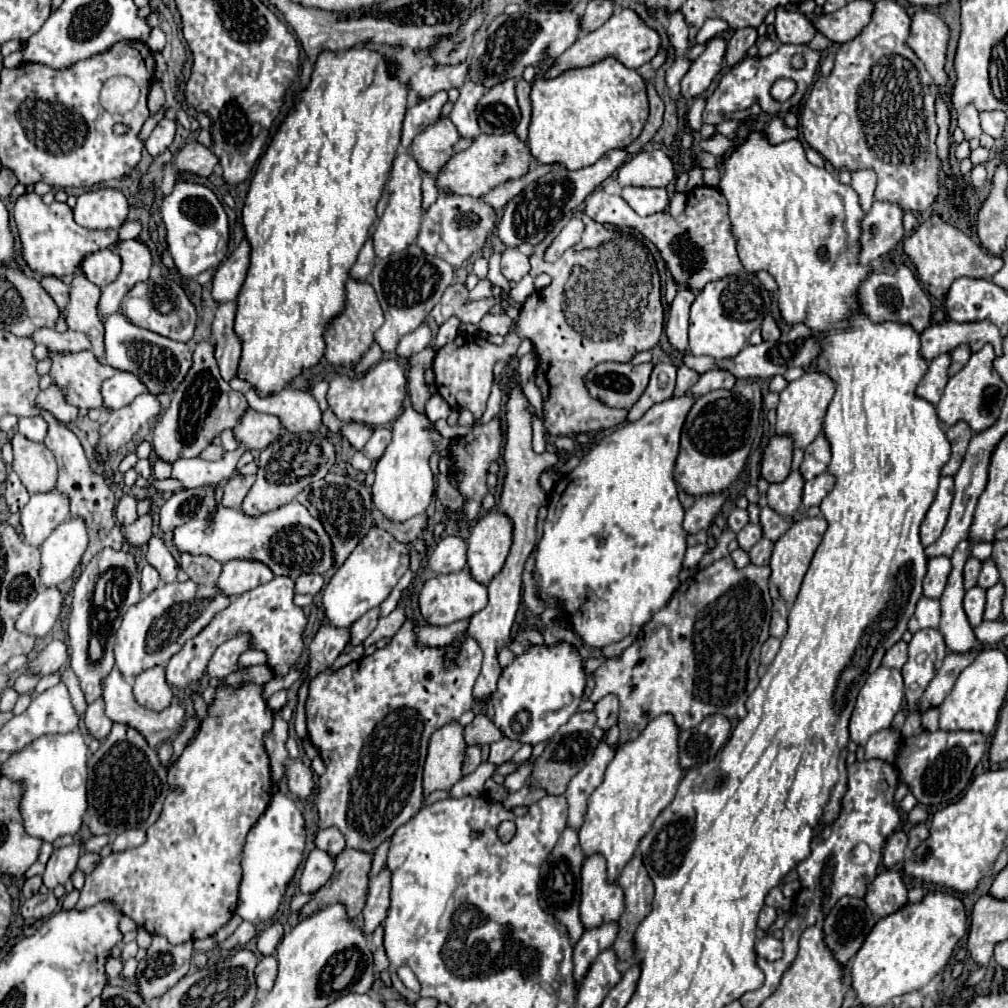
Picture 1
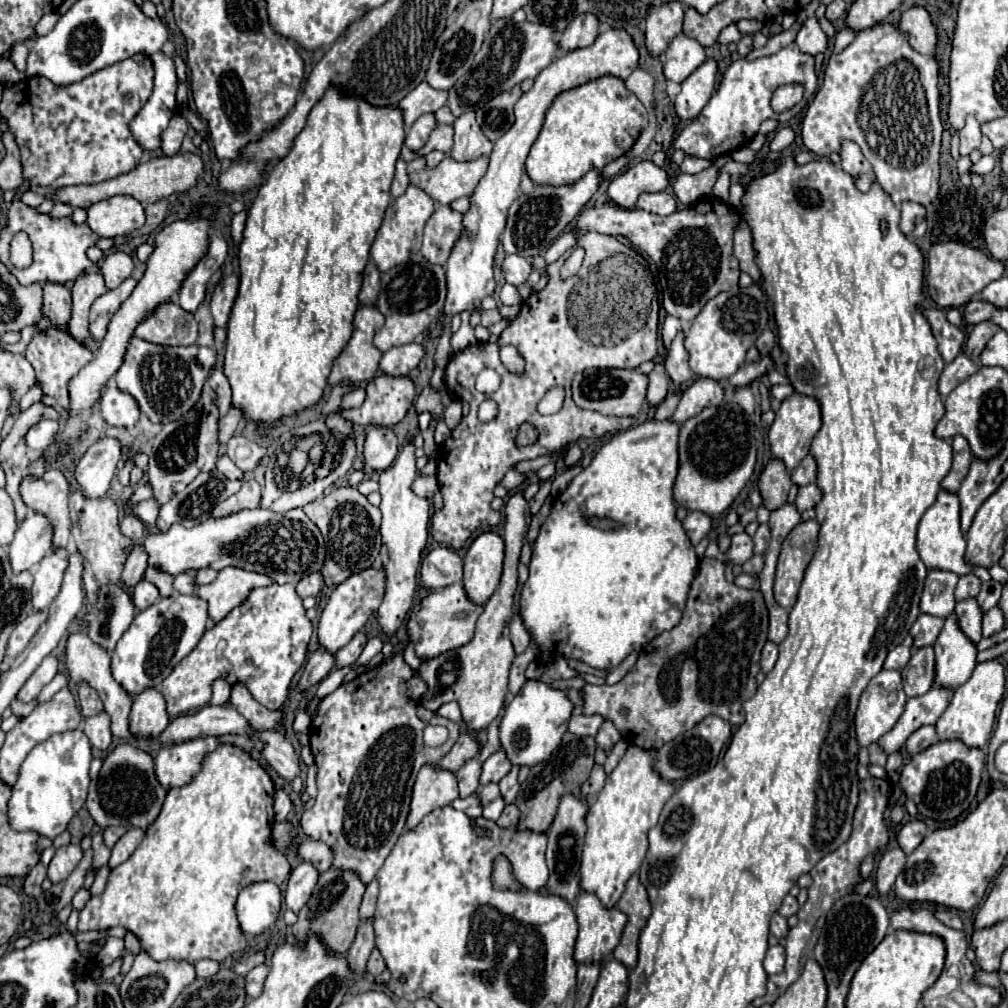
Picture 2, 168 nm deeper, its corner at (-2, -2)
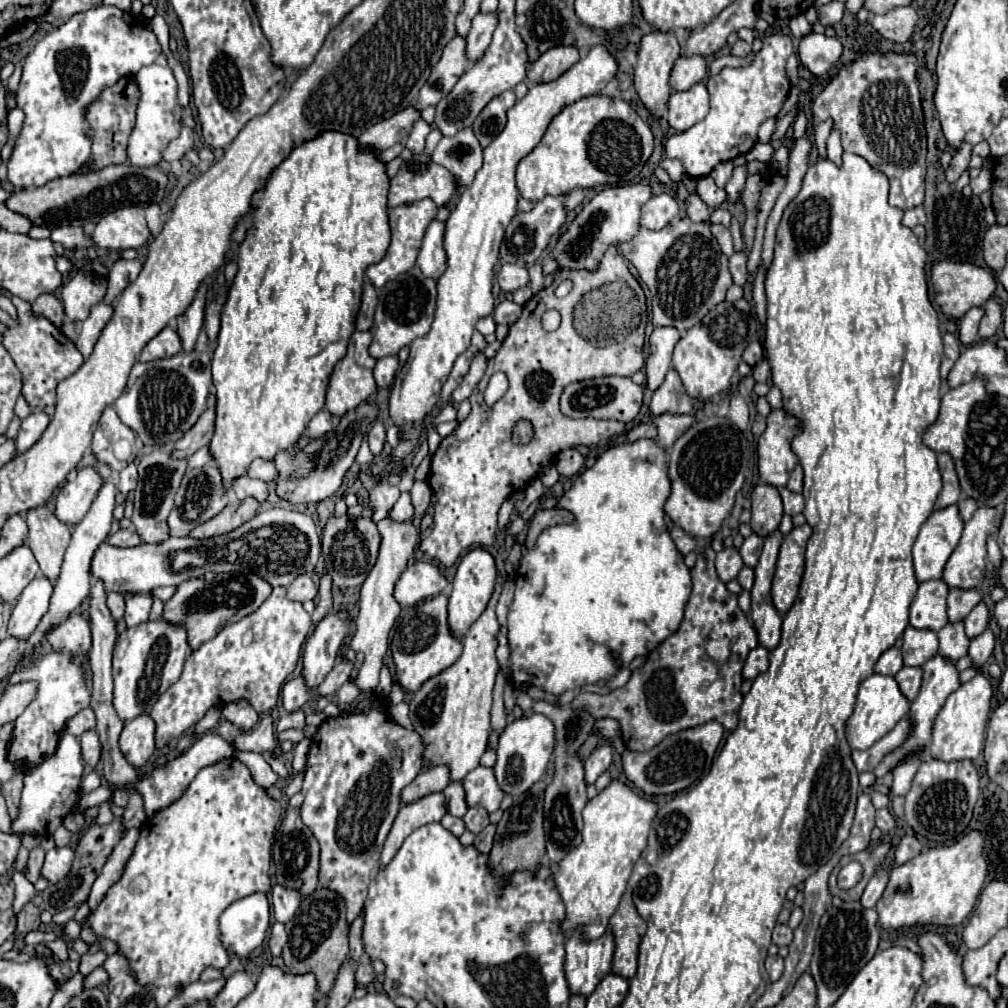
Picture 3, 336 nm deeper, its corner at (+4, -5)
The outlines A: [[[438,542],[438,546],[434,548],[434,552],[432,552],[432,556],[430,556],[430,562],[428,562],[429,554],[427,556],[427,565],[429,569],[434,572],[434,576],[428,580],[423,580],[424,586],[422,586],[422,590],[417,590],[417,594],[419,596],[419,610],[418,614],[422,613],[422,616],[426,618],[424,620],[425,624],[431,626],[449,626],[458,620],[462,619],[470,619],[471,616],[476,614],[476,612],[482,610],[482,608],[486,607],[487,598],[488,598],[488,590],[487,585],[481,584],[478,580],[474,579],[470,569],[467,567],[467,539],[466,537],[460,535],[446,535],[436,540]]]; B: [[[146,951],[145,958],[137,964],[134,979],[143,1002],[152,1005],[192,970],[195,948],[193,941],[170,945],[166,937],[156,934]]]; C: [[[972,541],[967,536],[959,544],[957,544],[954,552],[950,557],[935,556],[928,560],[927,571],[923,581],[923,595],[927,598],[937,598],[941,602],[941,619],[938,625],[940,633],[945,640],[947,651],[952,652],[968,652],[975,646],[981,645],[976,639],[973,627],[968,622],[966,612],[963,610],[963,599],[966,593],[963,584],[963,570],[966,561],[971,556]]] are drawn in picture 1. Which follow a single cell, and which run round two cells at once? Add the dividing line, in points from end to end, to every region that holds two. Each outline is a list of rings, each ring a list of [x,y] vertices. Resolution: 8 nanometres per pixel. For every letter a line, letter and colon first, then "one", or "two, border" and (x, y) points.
A: two, border (466, 567), (449, 573), (435, 574)
B: one
C: two, border (950, 557), (951, 569), (939, 599)

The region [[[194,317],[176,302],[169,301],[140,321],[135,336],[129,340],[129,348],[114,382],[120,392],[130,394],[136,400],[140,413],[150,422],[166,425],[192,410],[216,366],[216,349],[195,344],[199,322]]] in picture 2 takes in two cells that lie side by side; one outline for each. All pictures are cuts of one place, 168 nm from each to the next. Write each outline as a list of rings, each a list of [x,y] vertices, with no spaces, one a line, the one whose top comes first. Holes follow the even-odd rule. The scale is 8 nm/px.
[[[169,301],[158,306],[150,317],[140,321],[135,336],[161,346],[195,345],[199,335],[199,322],[194,317],[176,302]]]
[[[134,336],[129,340],[129,348],[114,382],[120,392],[130,394],[136,400],[140,413],[147,416],[150,422],[166,425],[179,420],[194,408],[216,363],[216,349],[210,347],[196,344],[161,346]]]

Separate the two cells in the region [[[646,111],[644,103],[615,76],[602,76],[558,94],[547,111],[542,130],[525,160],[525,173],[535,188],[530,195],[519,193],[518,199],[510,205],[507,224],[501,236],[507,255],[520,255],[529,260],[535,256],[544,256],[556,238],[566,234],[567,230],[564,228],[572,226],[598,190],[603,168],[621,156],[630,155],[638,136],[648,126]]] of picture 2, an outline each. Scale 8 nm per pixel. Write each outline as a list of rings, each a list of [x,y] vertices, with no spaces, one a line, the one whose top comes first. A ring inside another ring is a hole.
[[[602,76],[602,78],[591,80],[591,82],[587,82],[587,84],[558,94],[547,111],[542,130],[534,144],[532,144],[531,150],[525,160],[526,175],[528,175],[534,185],[565,186],[574,184],[574,182],[583,178],[590,170],[595,169],[602,171],[610,162],[614,162],[614,160],[621,158],[621,156],[630,155],[630,150],[632,150],[632,147],[636,144],[638,136],[640,136],[641,132],[648,126],[648,112],[646,111],[644,103],[640,102],[638,97],[624,86],[624,82],[620,78],[615,78],[615,76]]]
[[[590,170],[583,178],[565,186],[547,186],[547,185],[535,185],[535,188],[530,195],[519,193],[518,199],[510,205],[510,209],[507,217],[507,224],[504,229],[504,233],[501,236],[501,243],[507,255],[520,255],[524,258],[531,260],[535,256],[544,256],[550,245],[560,235],[566,234],[567,230],[564,230],[566,226],[572,226],[575,219],[579,217],[579,214],[585,209],[585,205],[589,202],[590,198],[594,196],[594,193],[598,190],[599,184],[601,184],[600,170]]]

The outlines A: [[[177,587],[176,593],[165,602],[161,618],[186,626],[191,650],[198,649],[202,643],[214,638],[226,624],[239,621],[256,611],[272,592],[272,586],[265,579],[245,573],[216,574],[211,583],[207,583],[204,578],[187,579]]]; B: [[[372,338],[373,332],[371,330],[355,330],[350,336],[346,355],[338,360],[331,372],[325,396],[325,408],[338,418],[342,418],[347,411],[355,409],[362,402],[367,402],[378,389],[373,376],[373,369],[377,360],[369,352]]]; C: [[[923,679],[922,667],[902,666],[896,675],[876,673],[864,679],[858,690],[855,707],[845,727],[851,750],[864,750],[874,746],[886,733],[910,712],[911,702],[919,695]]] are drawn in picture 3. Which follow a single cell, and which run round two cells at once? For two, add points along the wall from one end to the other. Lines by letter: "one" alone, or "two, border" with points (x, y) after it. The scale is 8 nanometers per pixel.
A: one
B: one
C: two, border (893, 675), (899, 690), (910, 702)

